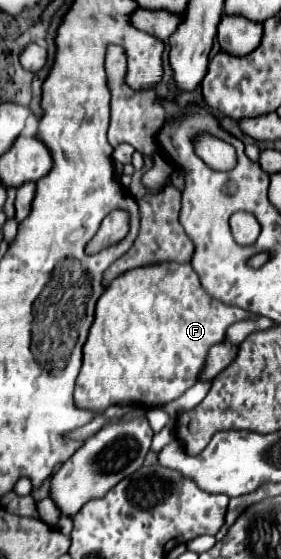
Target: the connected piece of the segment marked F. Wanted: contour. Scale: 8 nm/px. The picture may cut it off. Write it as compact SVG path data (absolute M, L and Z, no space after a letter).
M148 265L116 277L96 305L96 319L84 345L84 363L74 389L76 407L102 413L126 399L144 407L178 399L194 385L208 349L226 337L226 329L232 323L246 317L252 317L252 313L204 293L192 265Z

